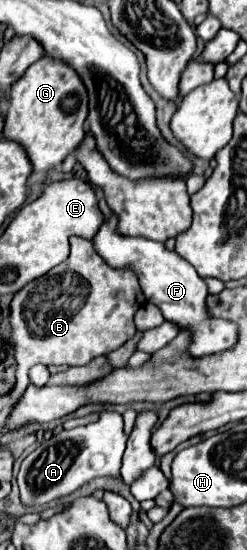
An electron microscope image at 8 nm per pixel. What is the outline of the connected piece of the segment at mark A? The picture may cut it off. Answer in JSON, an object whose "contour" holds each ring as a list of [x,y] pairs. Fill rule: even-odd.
{"contour":[[[103,412],[95,424],[77,426],[73,430],[63,430],[47,442],[41,442],[23,462],[17,474],[21,504],[23,506],[45,506],[51,500],[73,494],[83,482],[95,476],[121,478],[121,456],[125,452],[127,436],[123,432],[123,416],[117,412]]]}

